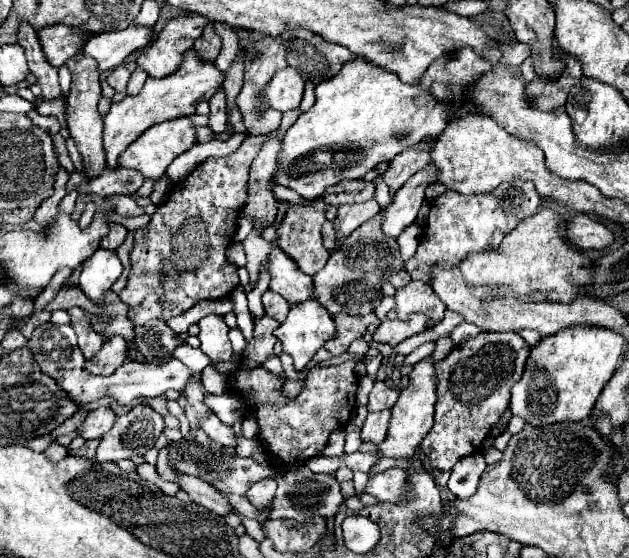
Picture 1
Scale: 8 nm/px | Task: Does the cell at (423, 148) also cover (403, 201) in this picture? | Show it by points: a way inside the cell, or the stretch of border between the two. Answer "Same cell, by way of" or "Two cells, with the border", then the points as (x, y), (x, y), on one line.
Two cells, with the border (392, 197), (394, 197), (394, 194), (412, 176), (414, 176), (416, 172), (423, 170), (426, 166), (429, 165)

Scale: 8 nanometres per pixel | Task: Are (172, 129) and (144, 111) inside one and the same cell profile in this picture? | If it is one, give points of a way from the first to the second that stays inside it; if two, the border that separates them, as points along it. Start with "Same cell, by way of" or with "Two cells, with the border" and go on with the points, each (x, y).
Two cells, with the border (119, 167), (120, 156), (148, 128), (164, 123), (166, 120), (192, 115)

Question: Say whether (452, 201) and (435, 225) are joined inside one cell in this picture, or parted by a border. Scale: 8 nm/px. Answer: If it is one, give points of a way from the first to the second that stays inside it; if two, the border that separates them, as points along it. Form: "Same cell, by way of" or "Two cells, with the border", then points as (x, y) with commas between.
Same cell, by way of (443, 213), (436, 225)

